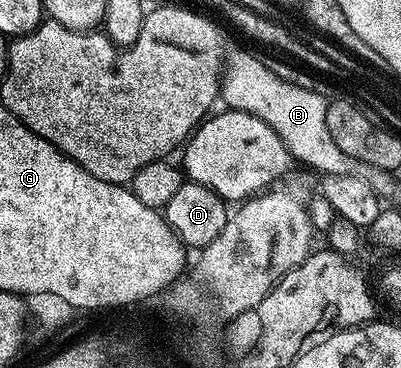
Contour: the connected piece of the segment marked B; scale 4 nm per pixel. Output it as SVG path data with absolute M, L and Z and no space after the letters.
M235 55L230 59L231 75L221 81L221 99L229 109L233 111L243 111L253 113L256 117L262 118L268 125L282 138L284 145L288 148L293 159L306 166L314 168L324 176L328 175L352 175L361 176L364 180L372 182L377 179L378 173L376 169L371 168L366 162L358 162L354 158L350 158L346 154L342 154L342 150L338 150L338 146L334 146L334 138L330 138L330 130L326 127L326 110L330 103L329 97L322 94L314 94L313 91L302 90L298 86L290 86L278 78L277 74L271 74L265 67L258 65L249 56Z

